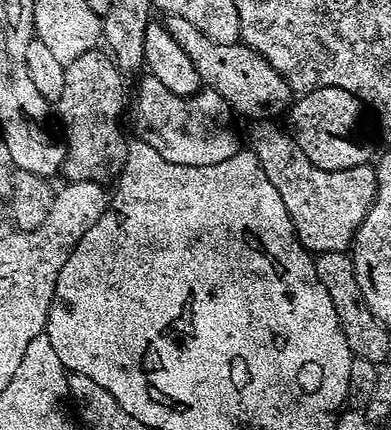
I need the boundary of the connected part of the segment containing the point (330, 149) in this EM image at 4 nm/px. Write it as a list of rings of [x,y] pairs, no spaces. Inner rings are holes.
[[[320,86],[301,93],[287,111],[287,129],[292,139],[306,152],[310,164],[323,170],[345,170],[369,165],[373,161],[372,146],[360,135],[362,103],[346,88]]]

